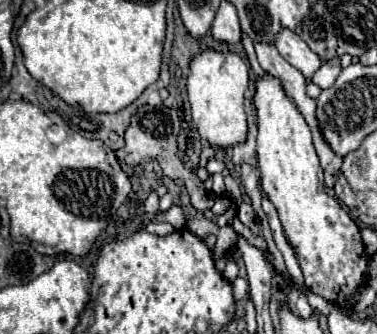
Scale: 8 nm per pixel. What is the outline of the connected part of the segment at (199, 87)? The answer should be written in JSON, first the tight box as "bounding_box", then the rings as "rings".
{"bounding_box":[187,51,249,149],"rings":[[[205,51],[191,61],[187,77],[187,95],[191,103],[193,123],[203,139],[211,145],[227,149],[247,141],[247,115],[243,107],[245,91],[249,85],[249,67],[235,53]]]}

